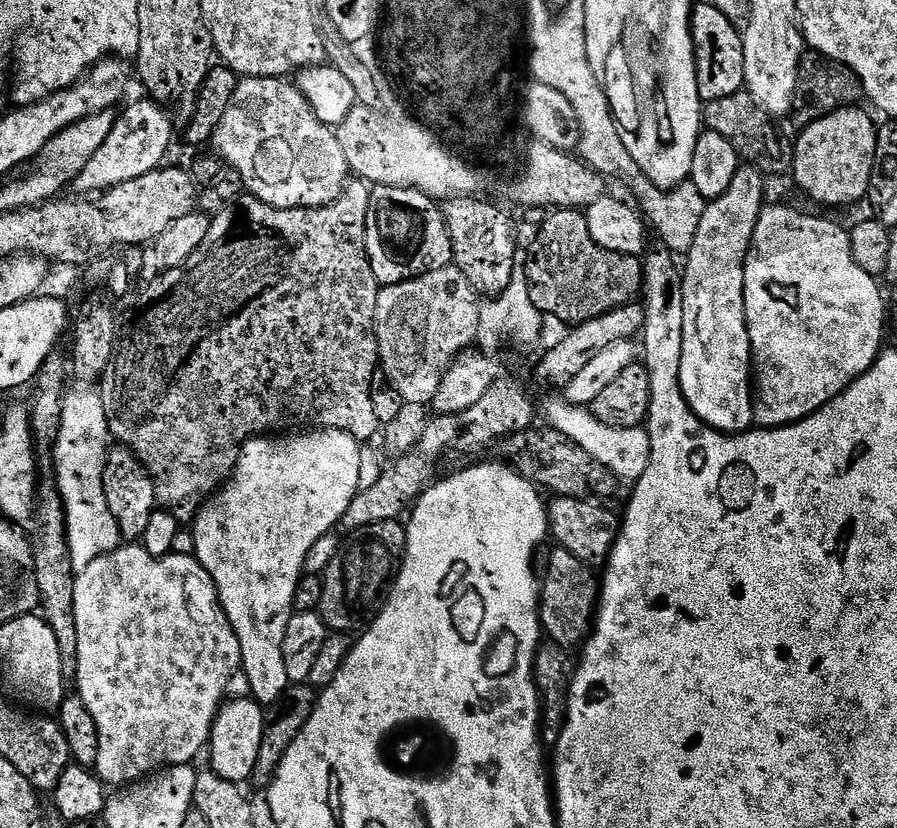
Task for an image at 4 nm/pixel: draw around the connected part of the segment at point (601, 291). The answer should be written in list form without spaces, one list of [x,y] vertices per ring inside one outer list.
[[[575,208],[549,211],[535,232],[524,268],[529,296],[540,313],[575,326],[637,299],[644,281],[641,261],[596,244],[590,238],[588,217],[583,211]]]

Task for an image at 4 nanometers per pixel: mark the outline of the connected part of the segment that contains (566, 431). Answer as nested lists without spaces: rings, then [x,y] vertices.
[[[563,398],[552,400],[545,406],[544,412],[548,415],[547,427],[553,432],[561,432],[570,442],[574,442],[590,458],[602,462],[606,470],[610,470],[614,475],[619,476],[621,481],[635,482],[646,474],[648,457],[652,455],[652,443],[648,437],[647,427],[639,428],[615,428],[606,426],[598,422],[598,418],[592,416],[587,407],[579,404],[570,404]]]

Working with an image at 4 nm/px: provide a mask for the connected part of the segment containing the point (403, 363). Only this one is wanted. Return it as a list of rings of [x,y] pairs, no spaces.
[[[449,266],[442,270],[404,280],[401,284],[381,287],[376,303],[376,341],[380,347],[380,364],[387,383],[396,389],[406,404],[427,405],[438,394],[438,386],[452,364],[452,359],[477,339],[481,301],[462,270]]]

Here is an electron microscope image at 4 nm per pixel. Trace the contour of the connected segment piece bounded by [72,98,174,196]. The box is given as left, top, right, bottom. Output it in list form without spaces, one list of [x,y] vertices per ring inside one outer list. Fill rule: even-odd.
[[[143,98],[132,103],[124,112],[117,115],[117,120],[107,135],[94,158],[86,164],[81,174],[75,179],[72,190],[78,196],[92,196],[108,191],[133,178],[150,173],[161,164],[171,142],[173,119],[166,114],[167,109],[150,98]]]

